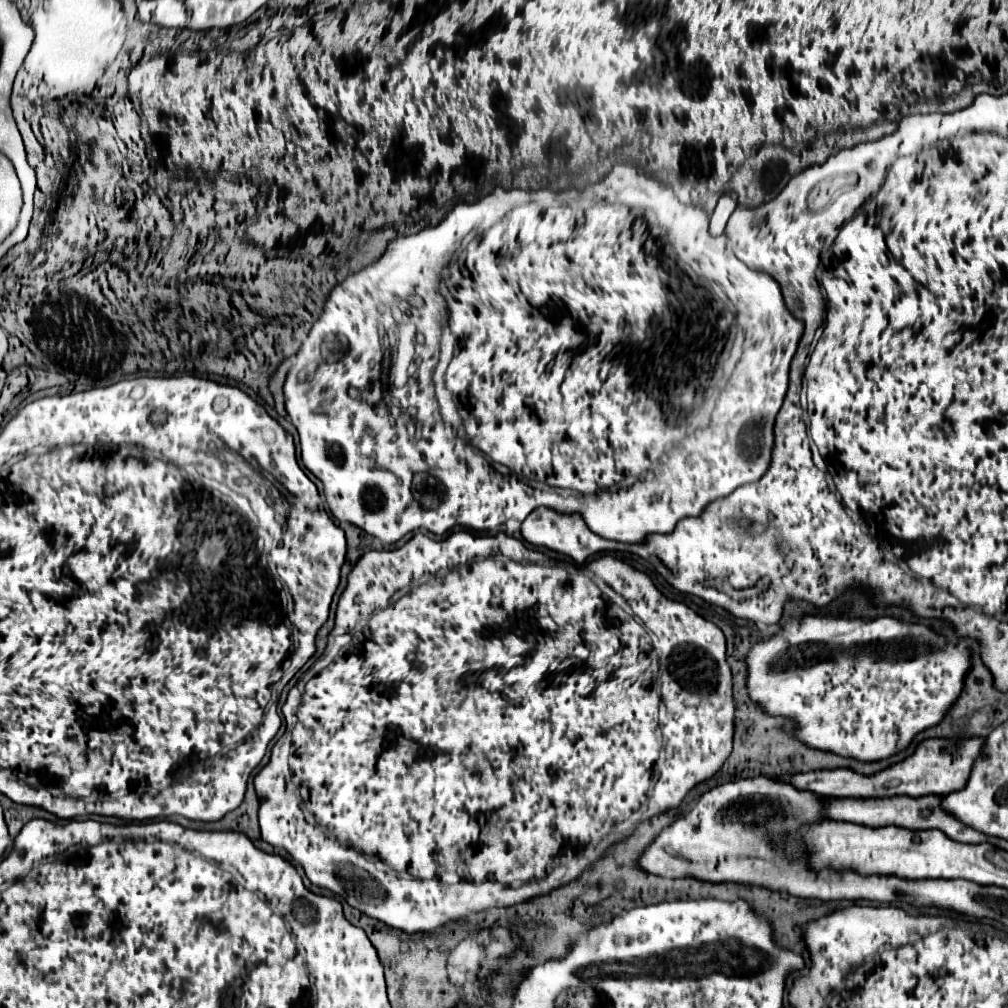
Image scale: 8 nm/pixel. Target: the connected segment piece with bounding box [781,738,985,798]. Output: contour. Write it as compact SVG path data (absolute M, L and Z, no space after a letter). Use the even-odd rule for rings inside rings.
M929 738L923 740L911 756L907 756L903 762L891 764L889 768L873 774L863 776L849 768L835 768L835 770L817 770L817 772L805 772L795 776L781 776L783 782L789 782L797 786L799 790L813 790L821 796L833 796L833 798L885 798L885 796L927 796L927 794L939 794L947 796L949 792L955 792L967 784L967 776L971 774L971 768L977 758L983 758L983 746L985 740L965 740L963 754L959 760L951 760L949 756L941 756L941 748L945 748L945 738Z

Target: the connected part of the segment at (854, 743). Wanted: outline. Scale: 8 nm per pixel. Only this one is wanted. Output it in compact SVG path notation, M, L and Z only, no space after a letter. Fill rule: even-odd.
M827 616L827 618L803 618L801 622L789 620L777 636L763 640L749 650L747 666L749 666L747 686L749 686L751 698L755 702L759 702L769 714L781 714L781 716L793 718L795 724L793 726L785 724L785 730L793 728L797 738L811 748L831 750L841 756L871 762L871 760L883 760L883 758L893 756L895 752L903 750L917 732L939 724L943 720L943 716L949 712L949 708L953 706L953 702L957 700L957 696L961 694L963 680L965 680L965 674L971 664L969 664L969 650L965 646L965 640L955 638L955 636L941 636L923 624L901 624L895 618L877 618L873 622L863 622L863 620L845 620L839 616Z

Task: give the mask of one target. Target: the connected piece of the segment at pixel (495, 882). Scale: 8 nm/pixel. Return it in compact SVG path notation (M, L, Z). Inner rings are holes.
M465 530L455 532L439 542L431 540L425 534L415 534L401 548L387 552L365 552L351 570L349 584L341 594L337 606L337 618L359 618L359 623L349 633L345 633L345 630L331 630L323 656L302 675L311 678L305 684L303 700L302 691L298 686L294 686L282 707L288 724L293 722L292 717L296 717L294 708L299 707L301 722L297 724L297 728L293 728L291 736L291 754L287 762L289 780L287 776L283 776L283 772L275 772L275 752L279 752L278 744L273 748L269 764L255 776L255 790L261 798L258 822L263 840L287 850L303 866L307 878L315 886L339 894L349 906L357 908L359 912L375 920L381 920L391 928L399 928L403 932L431 932L435 928L441 928L449 920L459 920L467 914L475 914L495 906L515 906L537 896L545 896L561 886L567 886L569 882L577 880L591 864L601 860L607 848L631 836L641 822L651 820L653 816L663 814L671 808L677 808L697 784L717 774L717 770L723 766L723 762L729 758L733 750L733 674L731 666L727 664L727 644L721 628L695 614L683 602L665 598L653 586L651 578L645 572L639 572L637 568L616 557L606 554L591 561L587 566L611 587L603 581L595 584L585 574L571 576L565 568L539 564L533 560L547 558L541 552L525 548L521 540L507 536L504 532L493 537L479 537ZM631 610L633 616L627 614ZM362 631L363 634L352 641L349 650L342 646L340 636L349 634L353 638L353 632ZM345 651L345 656L338 656ZM637 654L647 656L643 668L641 664L635 664ZM655 668L659 668L659 694L655 688ZM463 880L467 880L469 886L471 880L475 880L477 886L491 884L493 890L479 894L471 894L471 890L455 890L455 886L463 884Z

